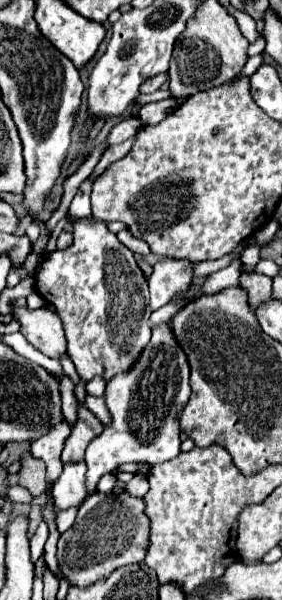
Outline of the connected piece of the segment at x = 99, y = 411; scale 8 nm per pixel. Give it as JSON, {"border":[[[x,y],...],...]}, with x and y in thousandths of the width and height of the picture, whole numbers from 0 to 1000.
{"border":[[[309,658],[301,678],[309,678],[365,708],[394,708],[394,688],[379,688],[379,675],[372,675],[365,662],[323,662],[323,658]]]}

